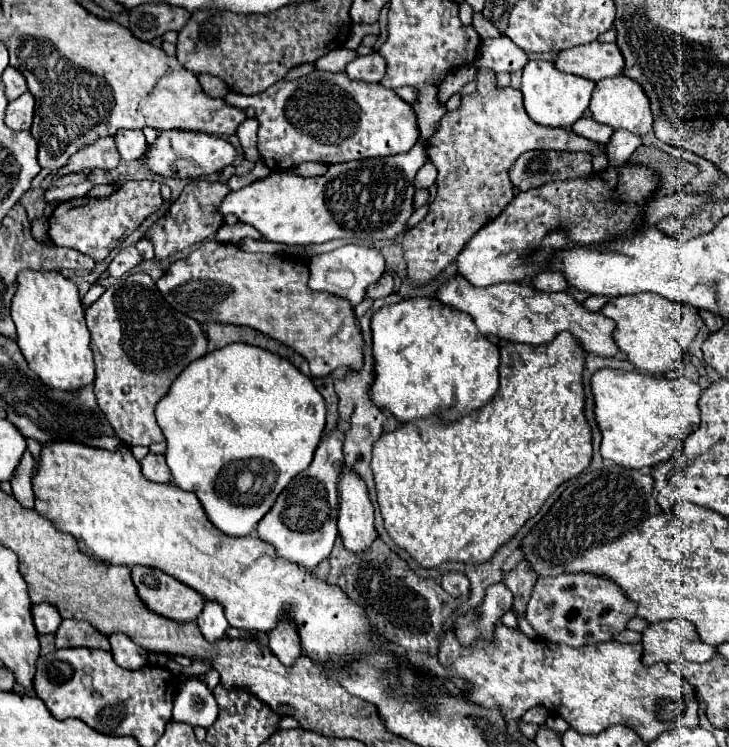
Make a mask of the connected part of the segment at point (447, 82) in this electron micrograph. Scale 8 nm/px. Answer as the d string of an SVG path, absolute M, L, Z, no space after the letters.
M468 64L468 66L462 66L462 68L450 72L448 78L444 78L444 82L440 84L440 90L438 90L440 102L446 104L446 100L448 100L452 94L460 92L460 88L462 88L466 82L474 80L474 78L476 78L476 66L474 66L474 64Z

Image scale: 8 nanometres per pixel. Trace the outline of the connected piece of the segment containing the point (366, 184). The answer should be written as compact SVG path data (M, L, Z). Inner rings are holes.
M424 138L418 140L418 146L412 146L412 150L404 154L384 156L384 158L366 158L358 162L344 162L344 164L332 164L328 166L328 172L324 176L296 176L292 172L274 172L266 176L264 180L258 180L250 186L244 186L238 192L228 192L228 196L222 200L218 212L220 214L236 214L240 222L246 222L254 226L266 240L278 242L278 244L296 244L296 246L308 246L308 244L322 244L334 238L362 238L362 240L384 240L394 238L400 232L404 232L408 218L414 214L414 176L418 168L426 162L424 152Z

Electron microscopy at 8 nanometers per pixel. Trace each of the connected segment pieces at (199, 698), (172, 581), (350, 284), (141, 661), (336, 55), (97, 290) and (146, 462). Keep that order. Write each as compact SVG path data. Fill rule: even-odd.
M186 680L174 698L174 722L210 728L218 718L218 704L202 680Z
M134 566L132 580L144 606L168 620L196 622L204 608L202 594L160 570Z
M342 246L338 250L332 250L328 254L318 254L310 260L310 282L308 286L312 290L326 290L330 294L336 294L340 298L350 300L352 306L358 306L364 296L368 284L374 284L384 274L384 258L374 248L364 246Z
M120 632L110 634L108 642L110 642L110 654L120 668L136 670L148 662L148 652L142 646L134 644L126 634Z
M336 48L336 50L330 50L326 56L322 56L318 62L316 62L316 68L322 68L322 70L328 70L328 72L342 72L346 68L346 64L350 60L354 60L358 56L356 50L348 50L348 48Z
M97 283L92 285L82 300L84 306L87 308L92 305L105 292L105 290L105 287Z
M148 454L142 462L140 462L140 466L142 466L142 474L148 478L148 480L152 480L152 482L160 482L160 484L166 484L166 482L170 482L170 470L168 470L168 466L166 466L166 460L164 460L164 454Z

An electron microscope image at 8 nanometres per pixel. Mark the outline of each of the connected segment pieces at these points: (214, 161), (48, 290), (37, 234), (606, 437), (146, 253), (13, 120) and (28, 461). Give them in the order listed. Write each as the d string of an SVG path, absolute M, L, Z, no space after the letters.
M162 130L150 150L142 158L142 164L156 174L172 178L198 178L202 174L222 172L236 158L236 150L230 142L220 136L208 136L202 132L182 132L182 130Z
M22 270L18 274L10 312L18 332L16 342L30 370L34 370L46 386L76 390L94 382L90 332L84 322L84 308L74 282L54 270Z
M38 218L38 220L34 220L32 222L32 236L38 240L38 242L43 242L46 244L49 241L47 236L47 221L42 220L42 218Z
M602 368L592 376L592 392L596 400L596 422L602 430L602 458L614 460L624 468L648 470L660 462L670 460L674 454L678 454L684 448L684 438L700 424L698 400L702 390L696 382L688 378L658 380L650 374Z
M142 236L138 242L136 242L136 248L138 248L138 252L144 256L144 260L154 260L154 246L152 246L152 242L150 242L150 238L148 236Z
M26 92L8 104L4 122L12 130L30 130L32 114L34 114L34 98L30 92Z
M26 452L26 454L22 456L20 466L18 466L18 470L16 470L16 476L14 476L14 480L12 480L14 498L16 498L24 508L34 508L34 492L32 492L32 480L30 480L32 466L34 466L32 454Z

